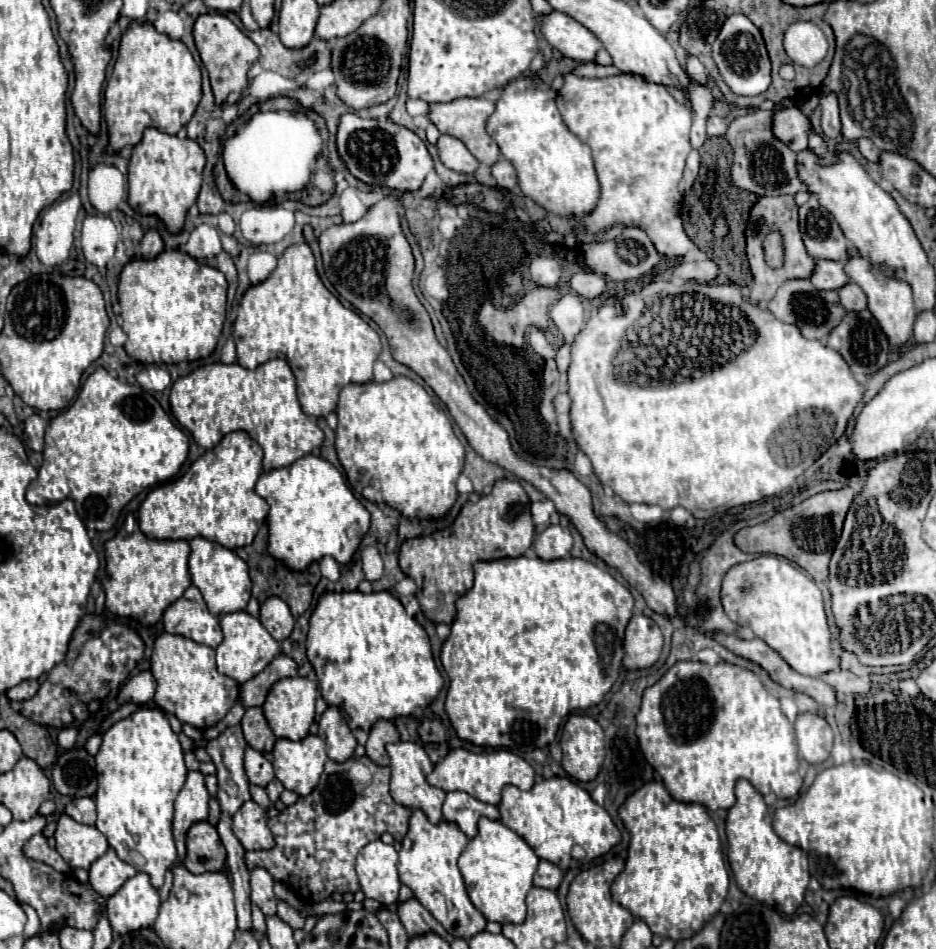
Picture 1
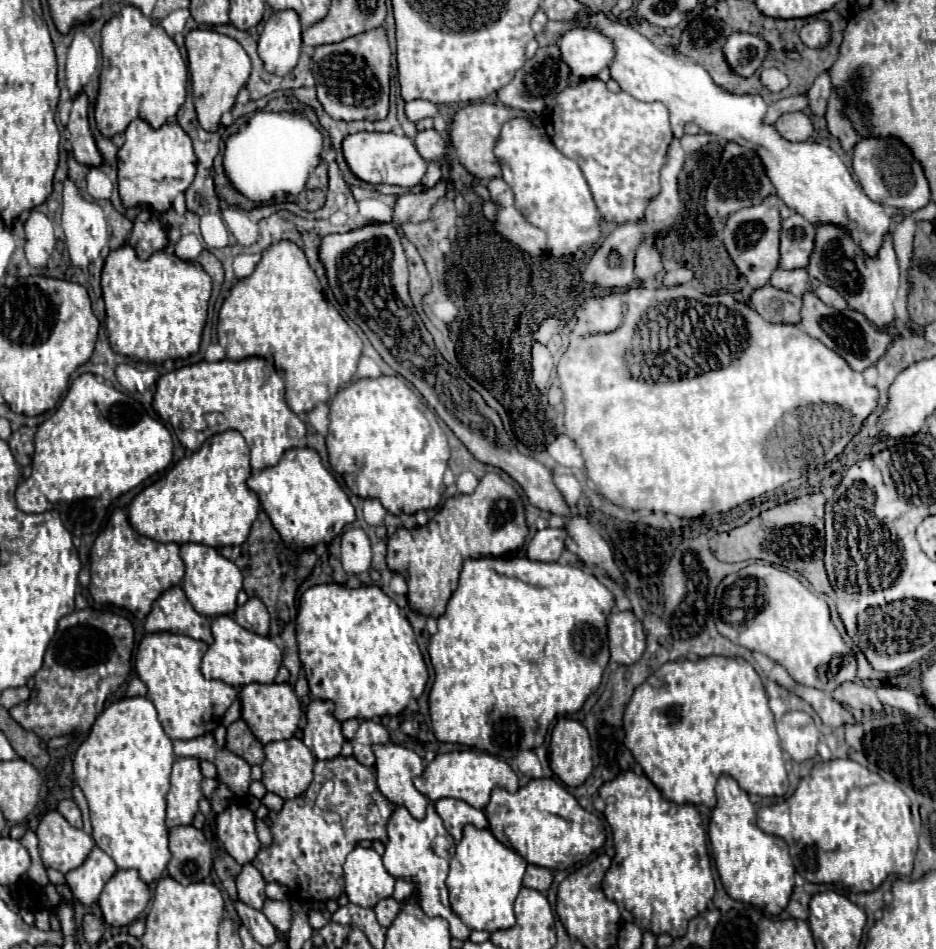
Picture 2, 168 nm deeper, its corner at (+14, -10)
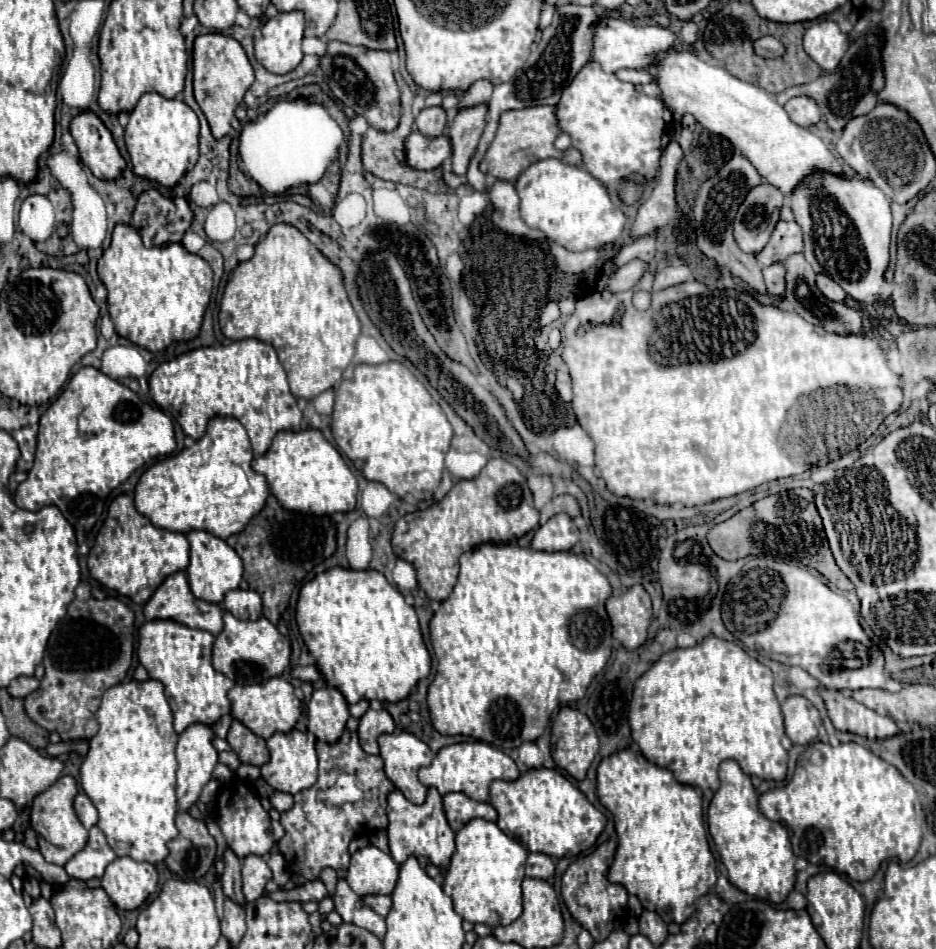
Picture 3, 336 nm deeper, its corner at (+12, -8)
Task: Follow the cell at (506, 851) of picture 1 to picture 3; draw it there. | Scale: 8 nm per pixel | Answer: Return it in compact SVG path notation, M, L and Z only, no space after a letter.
M482 818L470 820L462 830L456 832L456 852L452 856L450 868L444 878L444 892L452 898L454 910L458 916L472 924L488 924L496 928L500 924L512 924L522 914L522 880L524 880L524 866L526 866L528 850L516 842L514 838L506 836L494 822L486 822Z

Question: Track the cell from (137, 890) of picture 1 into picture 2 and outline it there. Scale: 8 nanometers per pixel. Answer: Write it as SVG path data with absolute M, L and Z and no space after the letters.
M116 870L106 882L98 902L106 924L126 926L144 912L150 902L150 890L136 870Z

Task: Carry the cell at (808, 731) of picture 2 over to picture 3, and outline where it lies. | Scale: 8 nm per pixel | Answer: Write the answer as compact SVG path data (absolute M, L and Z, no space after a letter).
M802 696L786 698L782 704L782 714L784 714L786 736L792 740L792 744L808 746L816 740L822 720L818 710L806 698Z

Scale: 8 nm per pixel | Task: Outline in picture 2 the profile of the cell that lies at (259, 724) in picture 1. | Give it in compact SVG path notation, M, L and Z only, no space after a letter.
M236 720L234 724L228 726L226 748L232 750L236 756L244 758L250 766L264 762L264 748L254 738L254 734L250 732L250 728L246 726L244 720Z

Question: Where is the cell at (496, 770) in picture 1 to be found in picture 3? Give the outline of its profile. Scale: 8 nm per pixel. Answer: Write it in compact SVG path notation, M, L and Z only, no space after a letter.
M460 742L460 744L446 746L434 756L430 766L418 770L418 778L426 788L432 786L442 796L448 794L448 792L462 792L476 802L486 802L488 800L490 784L494 780L514 782L518 776L520 776L520 772L516 768L514 760L510 756L506 756L504 752L496 750L494 746L486 744L486 742Z

